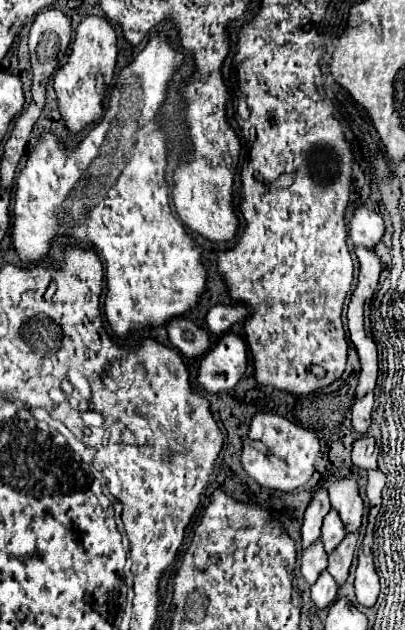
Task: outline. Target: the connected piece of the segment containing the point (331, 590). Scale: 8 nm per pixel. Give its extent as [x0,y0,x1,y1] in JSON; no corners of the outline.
[312,572,338,608]

